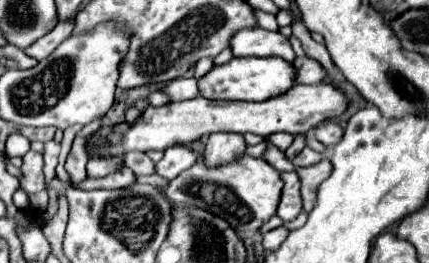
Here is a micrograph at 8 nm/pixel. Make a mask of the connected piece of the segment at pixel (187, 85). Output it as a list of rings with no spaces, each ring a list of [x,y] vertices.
[[[189,77],[189,79],[177,79],[165,85],[163,89],[165,93],[171,95],[171,101],[185,101],[185,99],[193,99],[199,95],[199,87],[197,87],[197,79]]]

